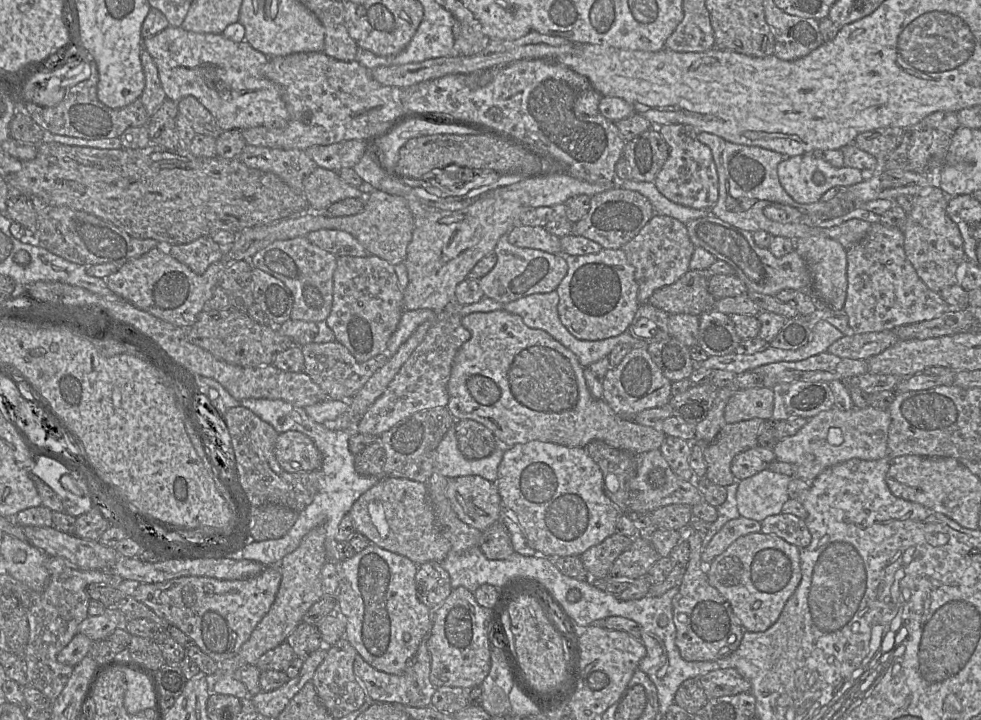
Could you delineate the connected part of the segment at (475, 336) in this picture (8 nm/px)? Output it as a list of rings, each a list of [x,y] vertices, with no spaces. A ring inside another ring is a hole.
[[[504,309],[495,310],[492,312],[471,313],[465,317],[462,317],[461,323],[470,332],[471,337],[459,348],[454,358],[450,378],[447,384],[449,400],[446,407],[455,421],[470,419],[483,424],[492,431],[498,442],[504,447],[511,447],[516,444],[523,444],[538,440],[568,447],[585,448],[591,441],[600,440],[614,448],[634,454],[641,454],[651,450],[660,449],[663,440],[666,437],[660,431],[660,429],[643,426],[634,422],[633,419],[619,416],[612,410],[612,408],[604,399],[595,398],[587,386],[584,376],[585,368],[580,364],[575,354],[545,331],[527,327],[520,316],[507,312]]]

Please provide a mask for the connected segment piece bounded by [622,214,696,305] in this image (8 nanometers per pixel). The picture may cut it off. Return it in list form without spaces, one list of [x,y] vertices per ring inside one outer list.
[[[654,214],[639,233],[622,246],[628,262],[634,268],[639,305],[647,303],[655,290],[675,283],[690,271],[689,263],[695,248],[683,223],[658,214]]]

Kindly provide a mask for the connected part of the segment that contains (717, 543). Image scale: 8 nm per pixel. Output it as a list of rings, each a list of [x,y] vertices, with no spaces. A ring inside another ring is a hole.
[[[741,516],[730,520],[723,525],[703,549],[701,555],[703,564],[708,565],[712,563],[716,557],[725,552],[737,539],[759,532],[761,532],[761,523],[756,520]]]

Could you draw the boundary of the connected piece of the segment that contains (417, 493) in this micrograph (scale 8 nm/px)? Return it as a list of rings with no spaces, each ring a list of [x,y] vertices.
[[[382,476],[354,502],[349,514],[356,532],[364,535],[371,544],[405,556],[418,566],[430,561],[441,563],[451,550],[450,541],[439,528],[432,510],[426,483],[407,478]]]

